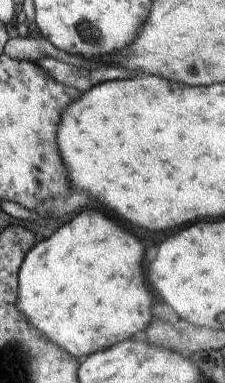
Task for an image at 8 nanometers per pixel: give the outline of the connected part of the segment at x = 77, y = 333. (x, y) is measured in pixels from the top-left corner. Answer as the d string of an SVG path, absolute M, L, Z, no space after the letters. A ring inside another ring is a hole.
M88 209L78 213L74 219L60 227L53 235L44 241L38 242L27 254L19 269L17 289L17 303L18 309L26 316L26 319L35 325L46 337L50 338L59 348L65 349L72 357L78 360L87 358L90 354L108 349L115 343L130 340L136 333L144 331L154 319L150 307L154 305L155 294L150 287L146 287L148 283L145 271L142 271L142 261L144 261L144 245L126 229L122 229L116 221L112 221L110 217L106 217L100 211Z

